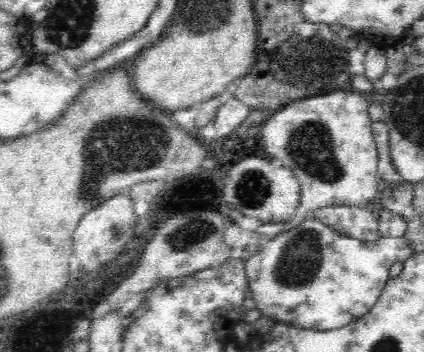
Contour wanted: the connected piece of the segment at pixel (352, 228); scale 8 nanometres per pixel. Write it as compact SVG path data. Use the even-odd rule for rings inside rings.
M326 206L318 208L314 218L338 232L338 235L354 240L374 243L383 238L379 232L378 220L364 206Z

